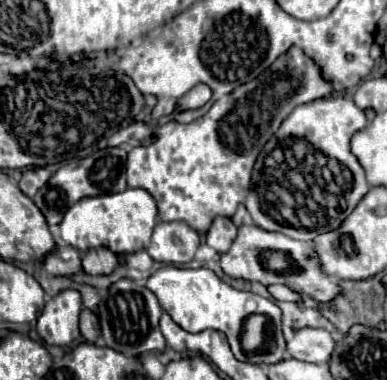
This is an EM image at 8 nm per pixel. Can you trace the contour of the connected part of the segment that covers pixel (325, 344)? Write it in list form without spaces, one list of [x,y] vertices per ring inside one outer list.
[[[301,328],[295,332],[295,338],[287,342],[287,350],[293,358],[315,364],[329,364],[333,346],[333,336],[321,328]]]

